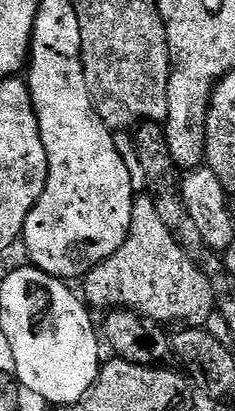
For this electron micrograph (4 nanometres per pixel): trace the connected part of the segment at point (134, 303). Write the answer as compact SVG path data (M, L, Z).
M146 195L133 202L131 227L123 247L86 273L83 284L84 300L93 311L132 311L162 323L181 321L177 323L189 327L204 326L215 311L211 283L172 239L171 231L155 211L155 203Z

